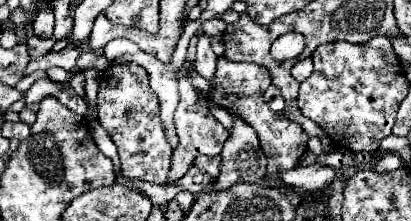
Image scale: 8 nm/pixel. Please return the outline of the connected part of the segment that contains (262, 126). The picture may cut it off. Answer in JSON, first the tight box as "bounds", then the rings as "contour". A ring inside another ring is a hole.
{"bounds":[210,57,308,185],"contour":[[[224,57],[218,59],[216,77],[210,81],[214,101],[218,105],[222,105],[224,109],[234,107],[236,109],[234,113],[244,117],[244,121],[256,129],[260,145],[262,145],[262,151],[266,153],[266,159],[268,159],[266,179],[270,183],[274,183],[274,185],[282,185],[282,179],[280,179],[278,173],[298,165],[300,155],[306,151],[308,135],[304,133],[304,129],[300,129],[298,123],[286,119],[282,113],[270,111],[270,107],[262,99],[262,91],[264,91],[266,83],[270,83],[268,69],[264,69],[260,65],[254,65],[254,63],[232,63],[232,61],[228,63]],[[238,83],[240,83],[240,87],[238,87]]]}

